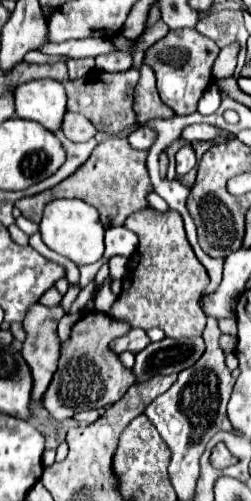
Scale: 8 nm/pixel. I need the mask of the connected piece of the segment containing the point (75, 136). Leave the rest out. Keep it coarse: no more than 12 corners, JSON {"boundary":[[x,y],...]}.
{"boundary":[[65,114],[61,130],[71,142],[87,142],[95,126],[85,116]]}

